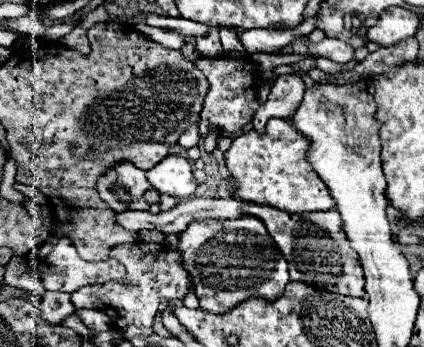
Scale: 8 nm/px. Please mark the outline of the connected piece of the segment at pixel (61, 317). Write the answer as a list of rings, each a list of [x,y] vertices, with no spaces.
[[[45,293],[41,305],[39,305],[39,315],[47,325],[61,325],[69,315],[75,313],[75,307],[71,303],[69,293]]]

